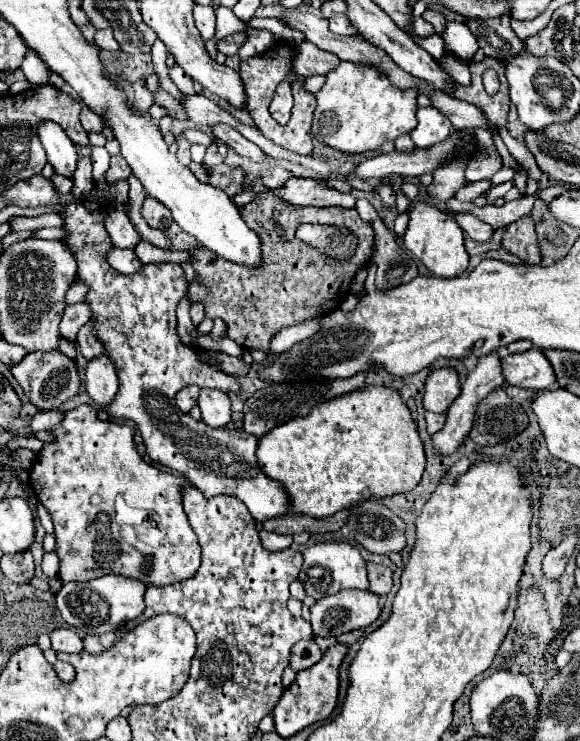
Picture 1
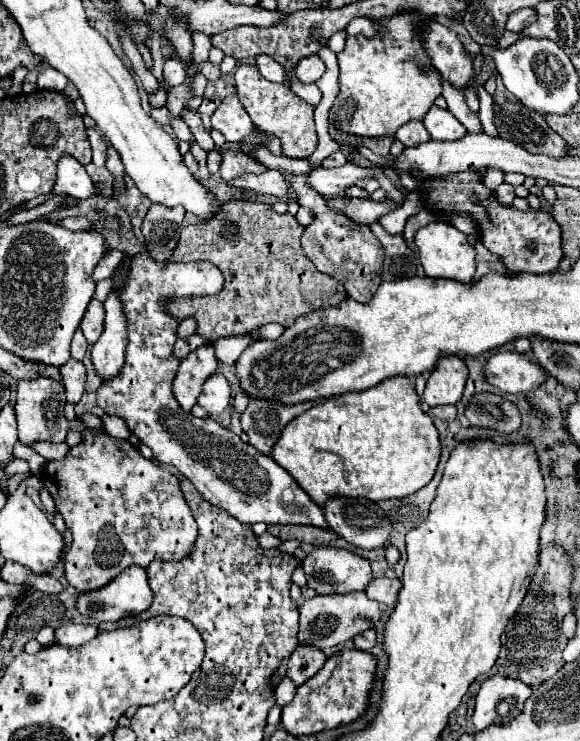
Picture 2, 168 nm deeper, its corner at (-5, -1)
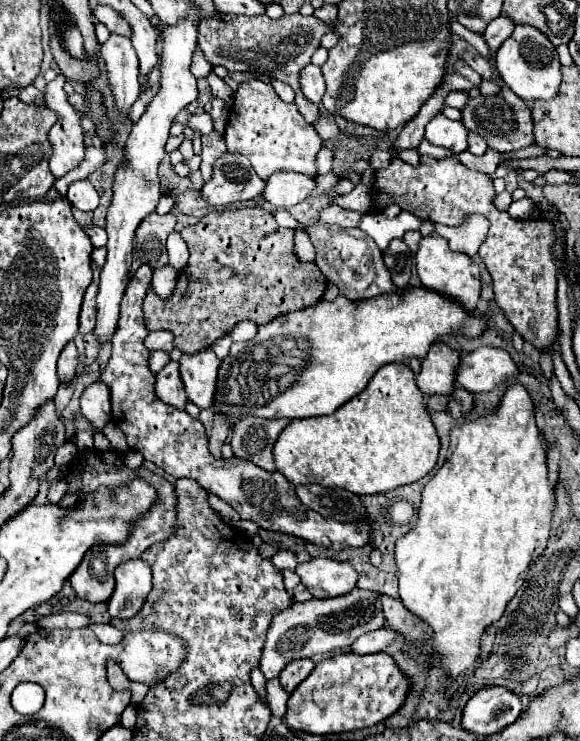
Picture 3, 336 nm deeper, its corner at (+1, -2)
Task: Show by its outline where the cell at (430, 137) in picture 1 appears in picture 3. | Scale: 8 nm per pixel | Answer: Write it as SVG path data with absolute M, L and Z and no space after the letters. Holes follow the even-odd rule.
M437 114L427 124L425 138L435 146L443 146L453 152L467 150L467 128L463 128L463 122L449 120L443 114Z

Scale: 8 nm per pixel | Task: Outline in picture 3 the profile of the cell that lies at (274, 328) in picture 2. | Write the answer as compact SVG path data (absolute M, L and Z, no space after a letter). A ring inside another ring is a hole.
M239 322L233 330L231 330L231 338L237 342L237 340L251 340L255 334L257 334L257 324L255 322Z

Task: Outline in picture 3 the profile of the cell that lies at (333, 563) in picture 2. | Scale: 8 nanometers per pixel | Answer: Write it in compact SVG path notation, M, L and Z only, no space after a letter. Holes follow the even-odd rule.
M311 558L299 564L295 570L301 584L313 594L313 598L335 598L351 592L357 584L357 570L349 562L333 558Z

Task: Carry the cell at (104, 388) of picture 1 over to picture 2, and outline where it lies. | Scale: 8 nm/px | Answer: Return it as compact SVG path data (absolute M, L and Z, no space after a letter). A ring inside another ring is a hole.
M117 269L111 275L113 289L105 299L105 325L103 333L91 349L91 359L95 371L101 379L113 379L125 361L125 347L127 347L127 321L123 313L123 305L119 301L119 289L123 289L127 281L127 273L119 273Z

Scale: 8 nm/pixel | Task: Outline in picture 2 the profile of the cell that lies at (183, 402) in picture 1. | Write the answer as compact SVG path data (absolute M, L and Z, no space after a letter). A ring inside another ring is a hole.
M211 345L199 347L181 361L173 379L173 395L185 411L191 411L197 403L203 383L217 367L218 360Z

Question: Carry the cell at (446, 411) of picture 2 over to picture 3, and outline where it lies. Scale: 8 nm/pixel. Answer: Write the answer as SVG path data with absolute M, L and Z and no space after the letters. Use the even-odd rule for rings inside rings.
M429 396L427 398L427 408L431 412L445 412L447 410L447 402L449 402L449 398L445 398L445 396Z

